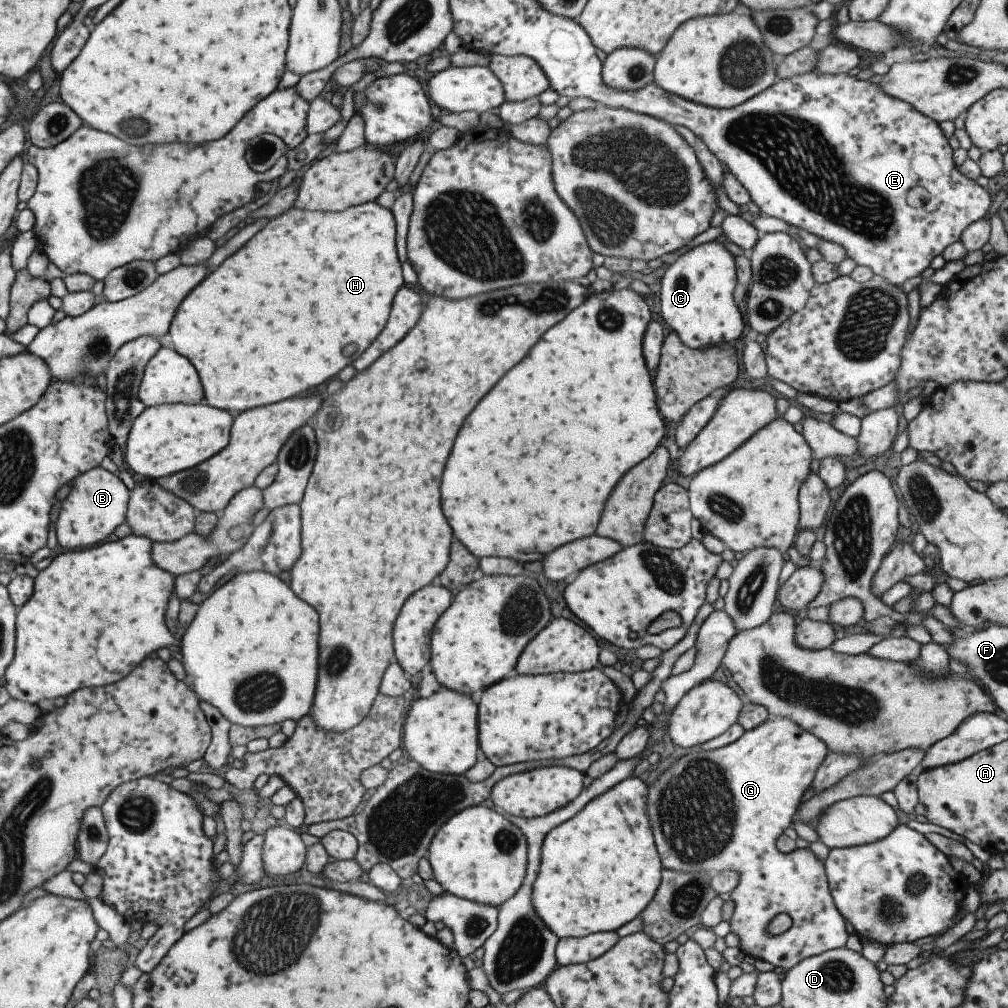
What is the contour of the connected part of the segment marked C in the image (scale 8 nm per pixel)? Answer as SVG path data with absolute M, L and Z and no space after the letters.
M707 240L690 248L664 267L659 282L659 314L690 349L727 345L743 332L743 320L732 296L736 282L734 256L723 243Z

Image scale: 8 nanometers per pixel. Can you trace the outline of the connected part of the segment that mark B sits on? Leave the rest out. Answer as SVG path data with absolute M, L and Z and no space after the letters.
M101 465L78 474L71 481L67 496L60 500L60 510L55 522L56 542L65 550L83 550L103 542L124 522L129 490L119 478Z

